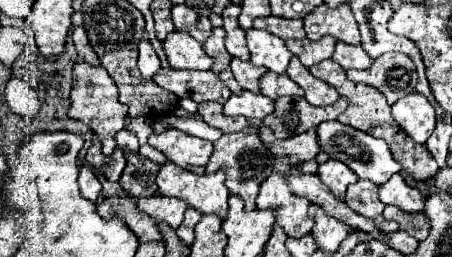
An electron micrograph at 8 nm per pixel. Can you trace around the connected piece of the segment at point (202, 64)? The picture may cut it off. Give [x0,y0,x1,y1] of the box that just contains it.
[164,31,212,69]

